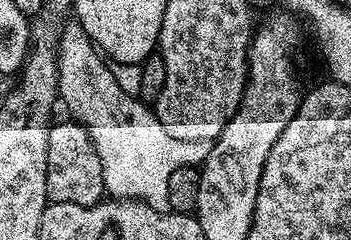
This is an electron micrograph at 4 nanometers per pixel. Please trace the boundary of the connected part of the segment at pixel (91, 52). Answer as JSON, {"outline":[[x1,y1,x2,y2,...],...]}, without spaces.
{"outline":[[70,21,63,26,58,42,58,94,74,114,71,116,88,129,92,145,104,165,107,192,120,199,142,199,161,208,168,197,168,177,172,177,178,167,205,163,211,144,172,137,141,98,130,96,118,84,109,66,111,64,79,23]]}

